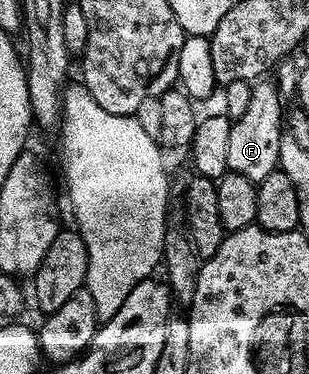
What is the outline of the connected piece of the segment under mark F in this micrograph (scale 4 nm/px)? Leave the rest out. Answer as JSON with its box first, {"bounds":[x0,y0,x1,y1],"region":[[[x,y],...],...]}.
{"bounds":[227,79,285,183],"region":[[[267,79],[260,80],[252,84],[251,90],[253,96],[249,99],[249,107],[246,108],[245,115],[231,122],[227,168],[230,172],[257,183],[265,179],[265,175],[279,168],[281,139],[285,135],[285,113],[283,117],[283,105],[279,102],[281,94],[272,82],[270,85]]]}

